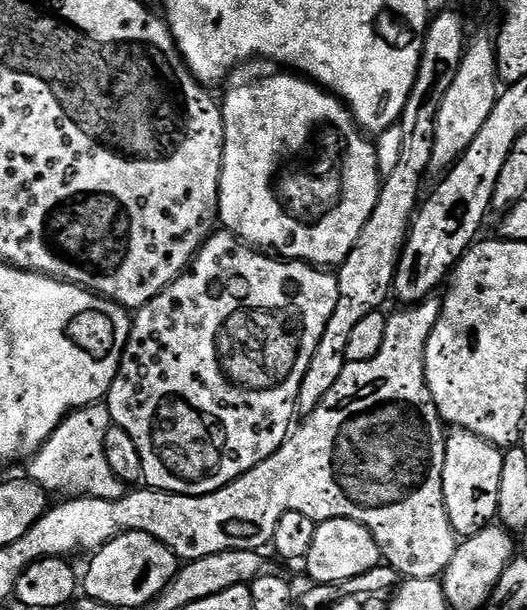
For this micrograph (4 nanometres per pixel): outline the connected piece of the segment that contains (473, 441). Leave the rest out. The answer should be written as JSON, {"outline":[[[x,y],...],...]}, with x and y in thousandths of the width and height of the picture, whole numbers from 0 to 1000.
{"outline":[[[863,703],[850,711],[844,775],[837,775],[837,795],[844,815],[844,841],[852,841],[852,854],[865,879],[903,877],[913,874],[913,867],[941,856],[953,767],[954,739],[905,710]]]}

